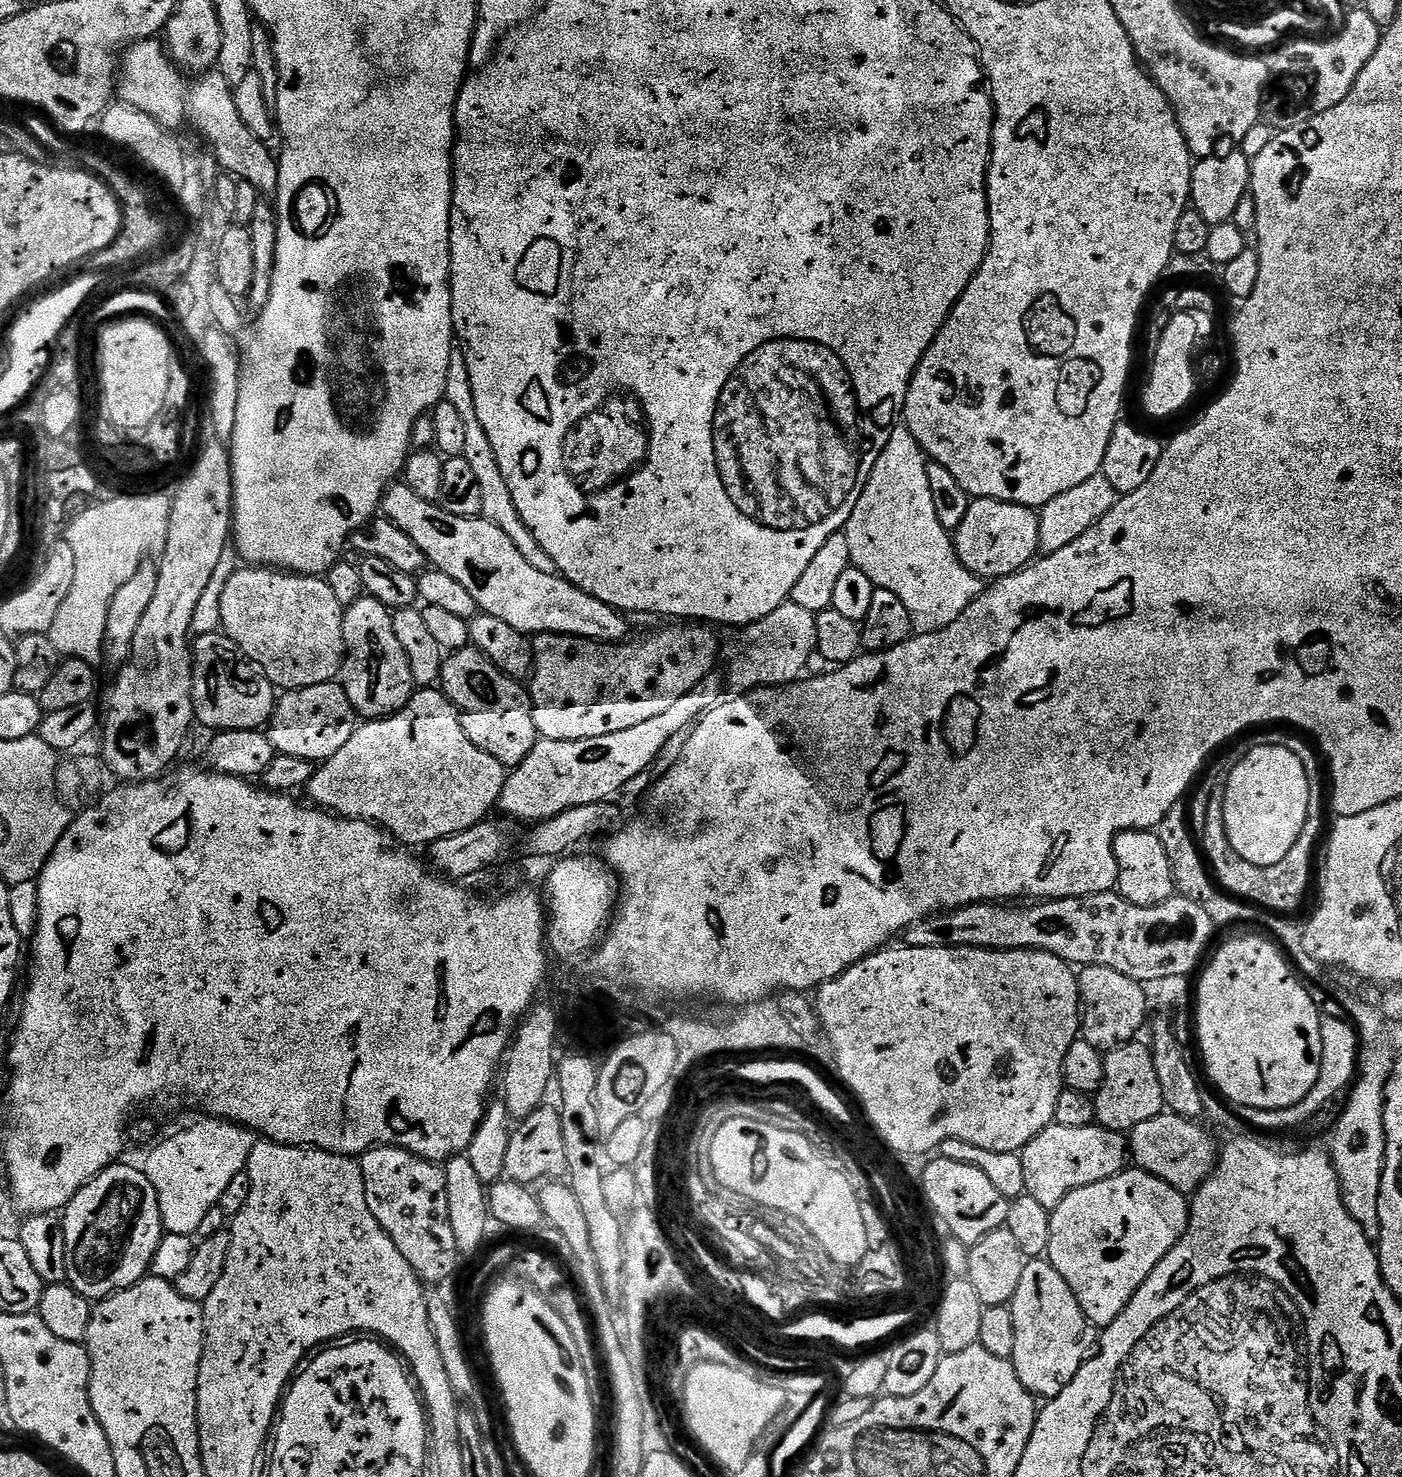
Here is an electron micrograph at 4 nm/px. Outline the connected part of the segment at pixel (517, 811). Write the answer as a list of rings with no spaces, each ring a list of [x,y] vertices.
[[[713,670],[709,676],[702,678],[694,690],[682,694],[678,702],[673,702],[662,714],[655,718],[649,718],[647,722],[641,722],[631,730],[618,730],[618,734],[602,734],[602,738],[582,738],[581,740],[546,740],[537,739],[534,750],[526,754],[526,758],[517,768],[507,773],[504,781],[504,789],[500,795],[498,805],[499,811],[505,817],[519,818],[521,821],[539,822],[549,820],[555,816],[562,816],[567,808],[577,808],[587,804],[602,804],[613,799],[612,795],[623,793],[626,782],[630,778],[638,778],[638,774],[648,772],[651,764],[655,765],[661,754],[669,747],[675,736],[683,737],[696,724],[701,717],[710,710],[714,710],[722,703],[724,690],[726,691],[726,680],[719,671]]]

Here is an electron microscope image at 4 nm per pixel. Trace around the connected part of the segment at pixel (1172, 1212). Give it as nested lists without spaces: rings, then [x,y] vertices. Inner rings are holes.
[[[1139,1170],[1119,1172],[1117,1176],[1066,1194],[1060,1205],[1051,1209],[1050,1246],[1046,1259],[1058,1274],[1062,1274],[1062,1278],[1066,1278],[1066,1286],[1074,1290],[1074,1298],[1078,1298],[1082,1314],[1086,1314],[1093,1326],[1103,1330],[1118,1318],[1118,1314],[1122,1314],[1122,1310],[1126,1310],[1130,1298],[1138,1294],[1138,1286],[1150,1278],[1150,1270],[1154,1270],[1154,1266],[1158,1266],[1158,1262],[1162,1262],[1162,1258],[1166,1258],[1182,1238],[1188,1229],[1189,1211],[1189,1197],[1162,1182],[1162,1178]]]

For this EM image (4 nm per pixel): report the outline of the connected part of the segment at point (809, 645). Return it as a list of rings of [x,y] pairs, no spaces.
[[[789,600],[763,619],[739,629],[726,654],[729,687],[735,693],[747,694],[759,688],[781,687],[795,683],[815,655],[817,644],[816,615]]]

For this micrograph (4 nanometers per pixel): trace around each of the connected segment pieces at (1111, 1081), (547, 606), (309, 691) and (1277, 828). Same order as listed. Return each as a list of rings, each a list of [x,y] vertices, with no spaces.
[[[1129,1042],[1112,1049],[1104,1057],[1106,1078],[1096,1097],[1096,1124],[1111,1132],[1131,1133],[1134,1126],[1150,1122],[1150,1118],[1165,1111],[1162,1082],[1158,1082],[1158,1070],[1154,1070],[1152,1049],[1147,1043]]]
[[[403,482],[393,483],[384,491],[382,512],[396,523],[398,530],[406,533],[418,550],[422,550],[431,567],[454,578],[454,582],[474,598],[480,612],[502,618],[502,622],[514,626],[514,630],[525,634],[580,636],[605,644],[618,644],[629,639],[629,617],[625,613],[586,594],[559,574],[551,576],[542,574],[542,570],[534,570],[534,566],[518,554],[518,546],[488,520],[446,514],[439,503],[418,498],[418,494]]]
[[[333,682],[285,691],[277,699],[266,735],[279,754],[323,762],[346,746],[350,734],[354,734],[357,727],[358,717],[354,706],[350,706],[350,698],[346,698],[339,683]]]
[[[1260,744],[1252,748],[1232,768],[1228,776],[1228,785],[1222,788],[1224,793],[1224,821],[1226,834],[1230,838],[1230,846],[1246,858],[1246,862],[1254,862],[1254,866],[1274,866],[1290,854],[1294,842],[1302,834],[1302,826],[1306,826],[1308,807],[1312,797],[1312,787],[1308,781],[1307,763],[1300,761],[1296,752],[1283,748],[1280,744]]]

